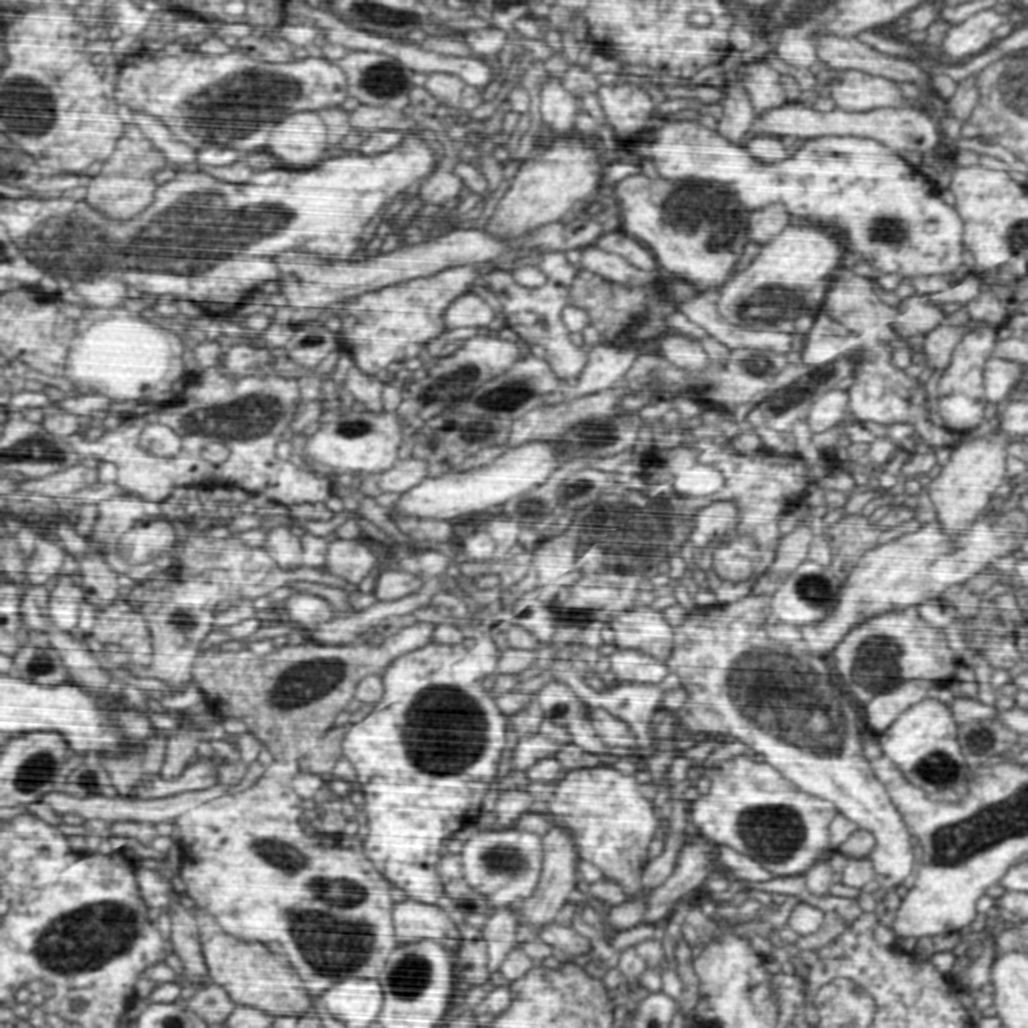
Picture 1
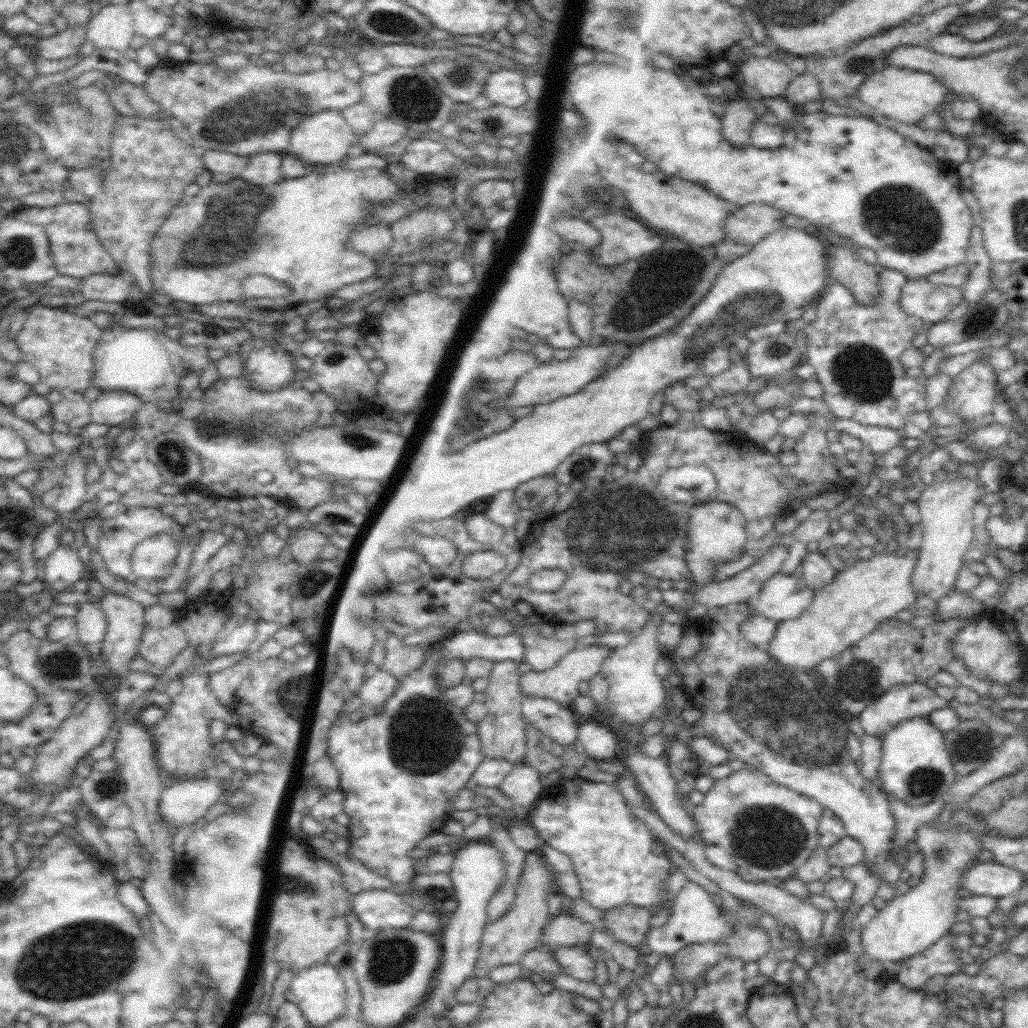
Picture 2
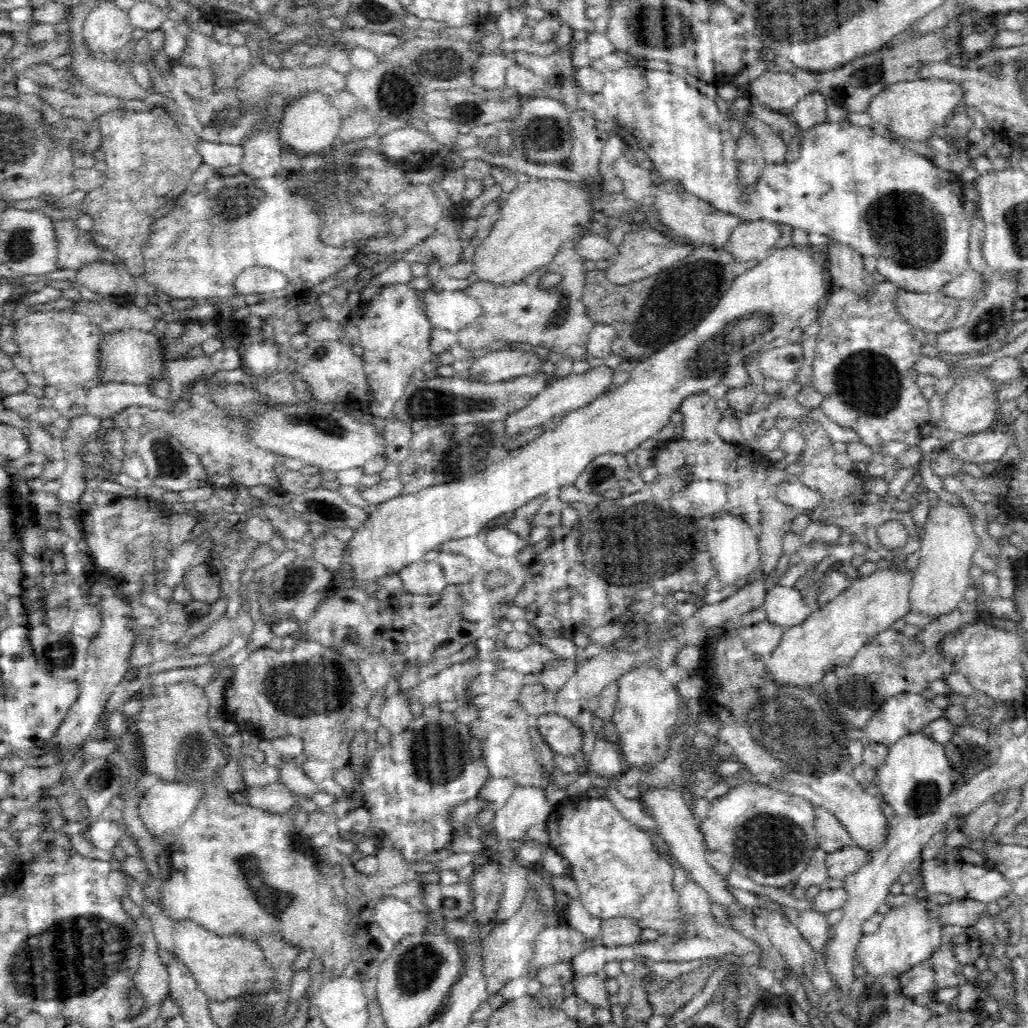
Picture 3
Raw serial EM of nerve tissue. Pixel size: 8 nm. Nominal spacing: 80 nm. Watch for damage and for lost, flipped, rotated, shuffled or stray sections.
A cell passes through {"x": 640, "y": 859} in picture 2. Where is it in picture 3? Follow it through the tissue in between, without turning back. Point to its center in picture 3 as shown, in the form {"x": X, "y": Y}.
{"x": 619, "y": 873}

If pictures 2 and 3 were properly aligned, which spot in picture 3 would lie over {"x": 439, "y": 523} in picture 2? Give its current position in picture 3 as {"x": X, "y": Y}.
{"x": 455, "y": 536}

